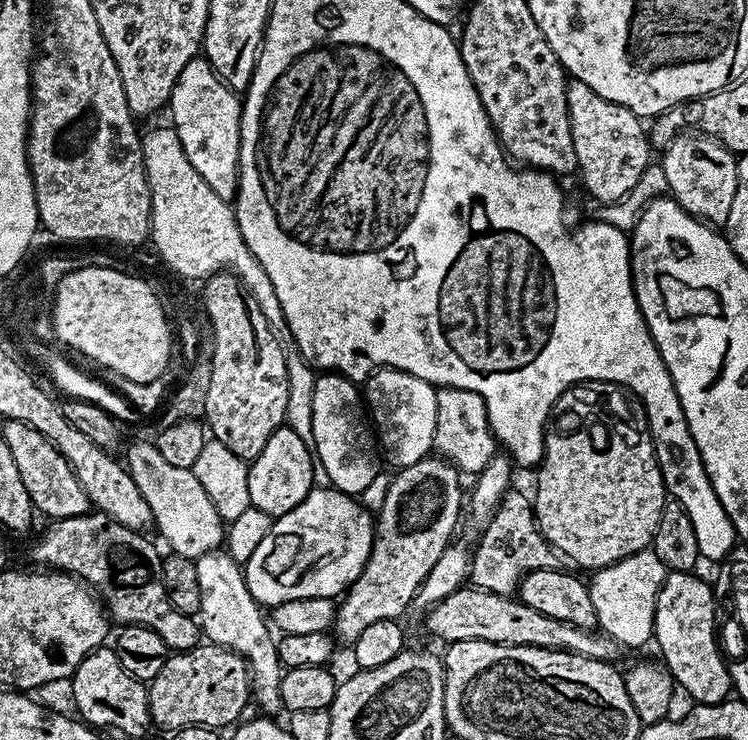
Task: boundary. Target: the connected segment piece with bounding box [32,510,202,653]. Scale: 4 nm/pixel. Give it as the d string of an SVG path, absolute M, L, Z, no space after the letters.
M89 510L85 516L71 516L61 520L52 520L49 528L40 536L40 541L32 548L33 565L43 566L57 572L71 572L79 580L83 580L89 588L100 597L109 617L117 620L117 625L137 624L154 630L154 634L162 637L162 642L173 653L185 652L196 647L202 640L202 629L195 619L176 609L167 597L163 584L162 552L159 552L144 532L135 532L122 522L110 518L99 510Z

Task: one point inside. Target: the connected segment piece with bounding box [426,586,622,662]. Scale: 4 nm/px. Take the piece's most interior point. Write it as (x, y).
(469, 613)

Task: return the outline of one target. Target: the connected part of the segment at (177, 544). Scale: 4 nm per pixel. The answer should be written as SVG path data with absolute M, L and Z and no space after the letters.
M144 440L129 446L126 467L134 478L134 486L138 486L142 498L146 498L146 506L150 506L154 528L160 531L161 538L173 553L196 561L199 556L217 551L225 543L226 522L190 468L170 466L170 462L158 454L155 443L148 441L147 444Z

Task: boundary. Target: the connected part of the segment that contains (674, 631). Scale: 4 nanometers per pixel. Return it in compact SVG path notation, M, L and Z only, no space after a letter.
M668 572L662 590L658 590L658 602L654 614L654 644L660 647L659 659L677 685L680 684L697 704L720 704L729 699L732 687L732 673L729 661L724 661L716 645L716 596L713 585L692 572Z

